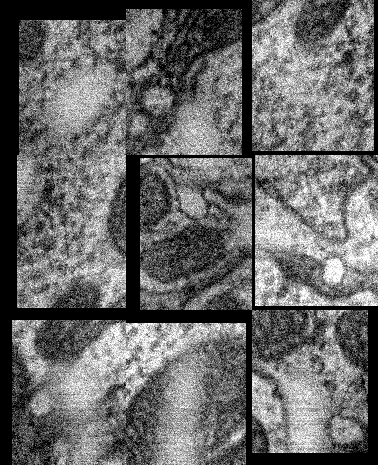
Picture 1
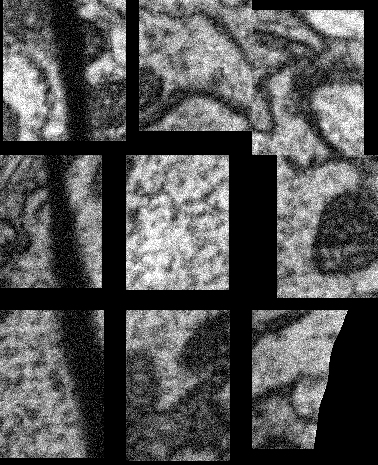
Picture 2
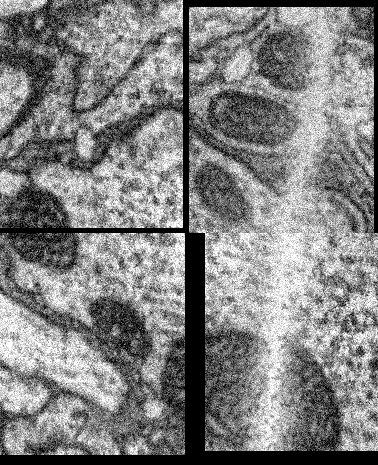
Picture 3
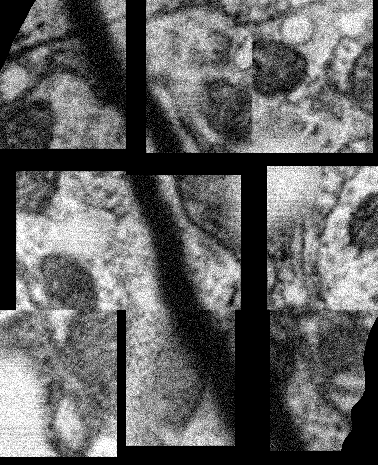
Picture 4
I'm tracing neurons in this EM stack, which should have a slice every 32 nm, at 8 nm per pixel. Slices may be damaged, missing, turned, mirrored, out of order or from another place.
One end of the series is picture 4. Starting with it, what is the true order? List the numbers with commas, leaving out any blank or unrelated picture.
4, 2, 3, 1

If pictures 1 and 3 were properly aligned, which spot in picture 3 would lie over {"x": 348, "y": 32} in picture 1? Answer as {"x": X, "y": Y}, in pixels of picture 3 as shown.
{"x": 196, "y": 218}

